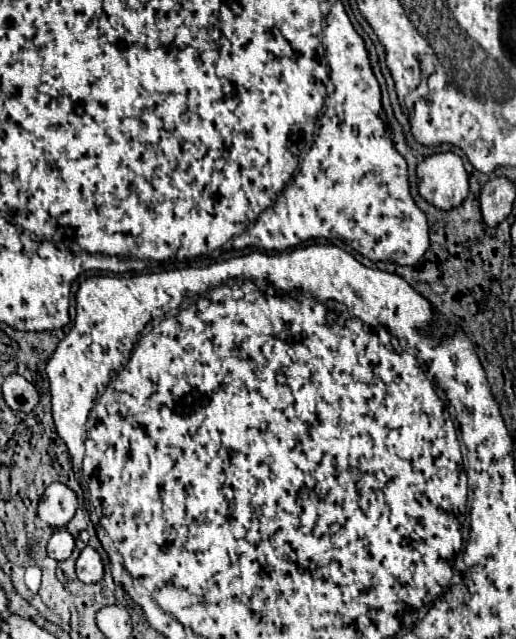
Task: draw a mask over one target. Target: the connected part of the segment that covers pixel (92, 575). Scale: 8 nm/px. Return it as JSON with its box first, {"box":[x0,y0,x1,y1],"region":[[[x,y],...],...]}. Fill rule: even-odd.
{"box":[77,547,103,583],"region":[[[85,547],[77,559],[77,579],[81,583],[97,583],[103,577],[103,563],[93,547]]]}

